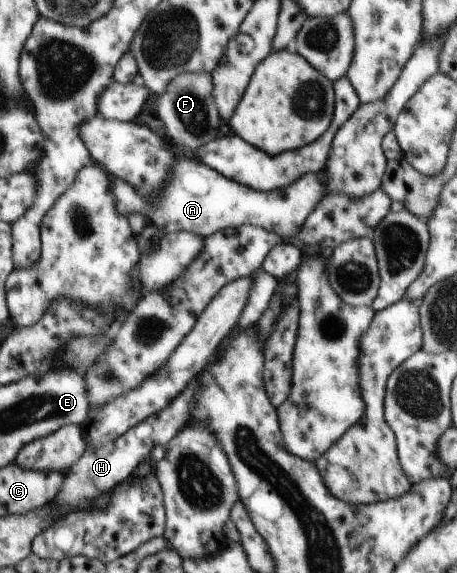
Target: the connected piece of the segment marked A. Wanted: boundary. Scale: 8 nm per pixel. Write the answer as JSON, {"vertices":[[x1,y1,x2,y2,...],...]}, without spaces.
{"vertices":[[181,159,169,169,163,187,159,187,157,197,145,199,137,193,137,188,125,180,110,177,113,195,117,199,117,211,121,215,139,213,148,225,153,225,161,233,179,233,189,231,206,238,212,233,241,225,255,225,267,231,277,233,283,239,293,237,309,213,327,195,325,173,307,173,291,183,285,189,275,191,257,191,237,181,227,179,222,173,211,169,205,163,196,163,191,159]]}

